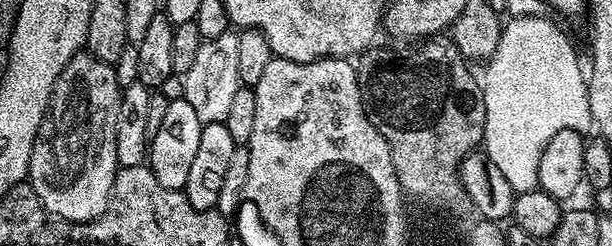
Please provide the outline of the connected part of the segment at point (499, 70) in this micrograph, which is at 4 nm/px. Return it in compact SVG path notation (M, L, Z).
M549 17L508 18L497 37L497 49L486 60L480 87L485 101L486 121L482 148L486 159L503 173L515 193L533 191L539 187L539 162L545 145L562 131L587 133L592 130L589 113L589 93L585 67L579 64L579 55L571 39Z

